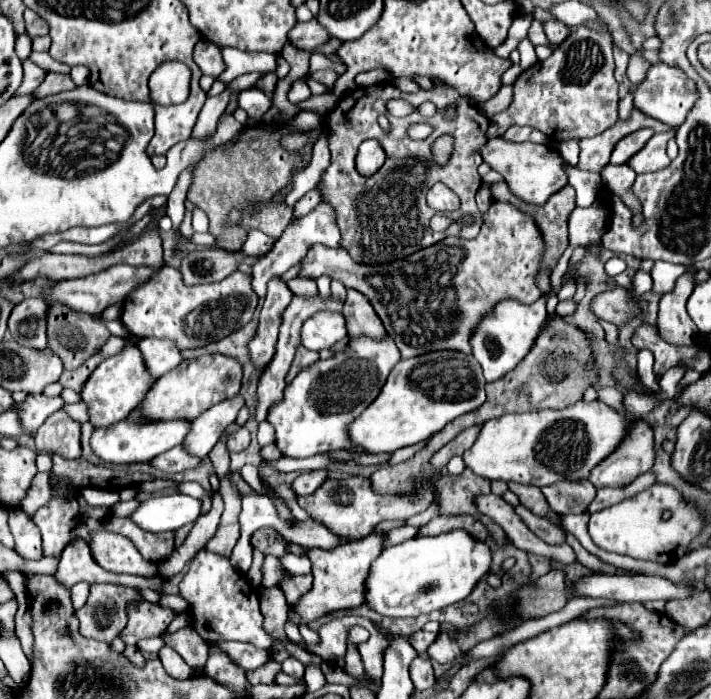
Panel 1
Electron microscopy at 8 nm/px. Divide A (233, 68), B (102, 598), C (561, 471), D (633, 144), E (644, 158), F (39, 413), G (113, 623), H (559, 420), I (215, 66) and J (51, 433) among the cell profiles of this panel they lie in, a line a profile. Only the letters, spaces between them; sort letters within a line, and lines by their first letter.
A
B G
C H
D
E
F
I
J

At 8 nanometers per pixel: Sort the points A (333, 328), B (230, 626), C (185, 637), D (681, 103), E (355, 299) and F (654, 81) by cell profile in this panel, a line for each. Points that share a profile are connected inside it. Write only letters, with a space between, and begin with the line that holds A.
A
B
C
D F
E

